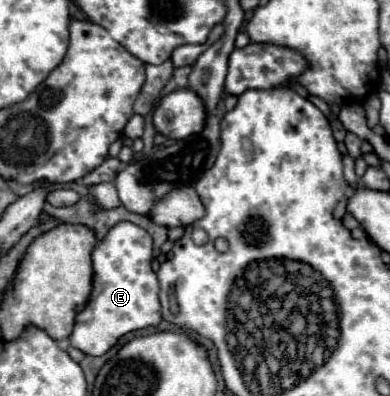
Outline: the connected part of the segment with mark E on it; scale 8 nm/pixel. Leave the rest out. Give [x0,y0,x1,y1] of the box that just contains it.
[68,222,162,356]

